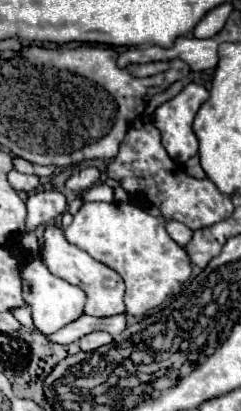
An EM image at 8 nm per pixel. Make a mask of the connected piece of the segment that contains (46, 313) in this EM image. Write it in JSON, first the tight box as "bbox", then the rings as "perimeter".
{"bbox":[22,257,86,335],"perimeter":[[[30,257],[24,267],[22,267],[22,279],[24,279],[24,299],[32,311],[34,325],[40,333],[52,335],[64,325],[76,321],[84,313],[84,303],[86,303],[86,293],[80,287],[74,287],[66,283],[64,279],[52,275],[48,267],[42,263],[40,257]]]}

